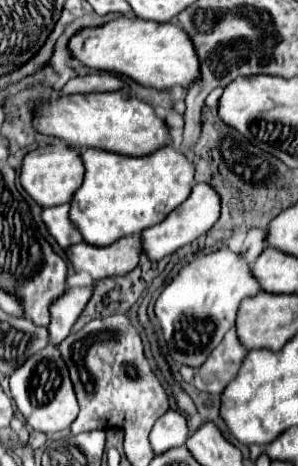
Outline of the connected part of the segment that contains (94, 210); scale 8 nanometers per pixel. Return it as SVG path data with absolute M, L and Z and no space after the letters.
M171 145L143 157L87 149L81 159L87 171L81 189L71 201L71 221L91 245L111 245L119 237L137 235L161 223L191 193L195 165Z

